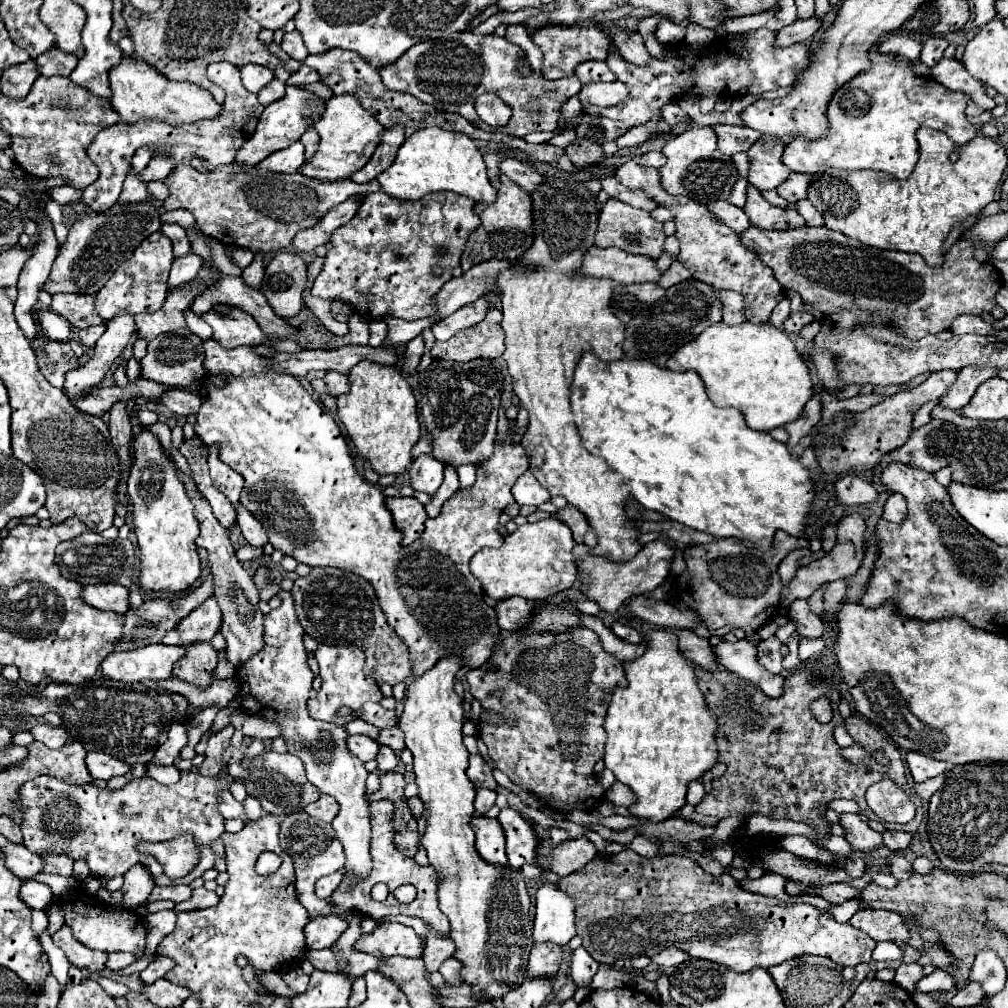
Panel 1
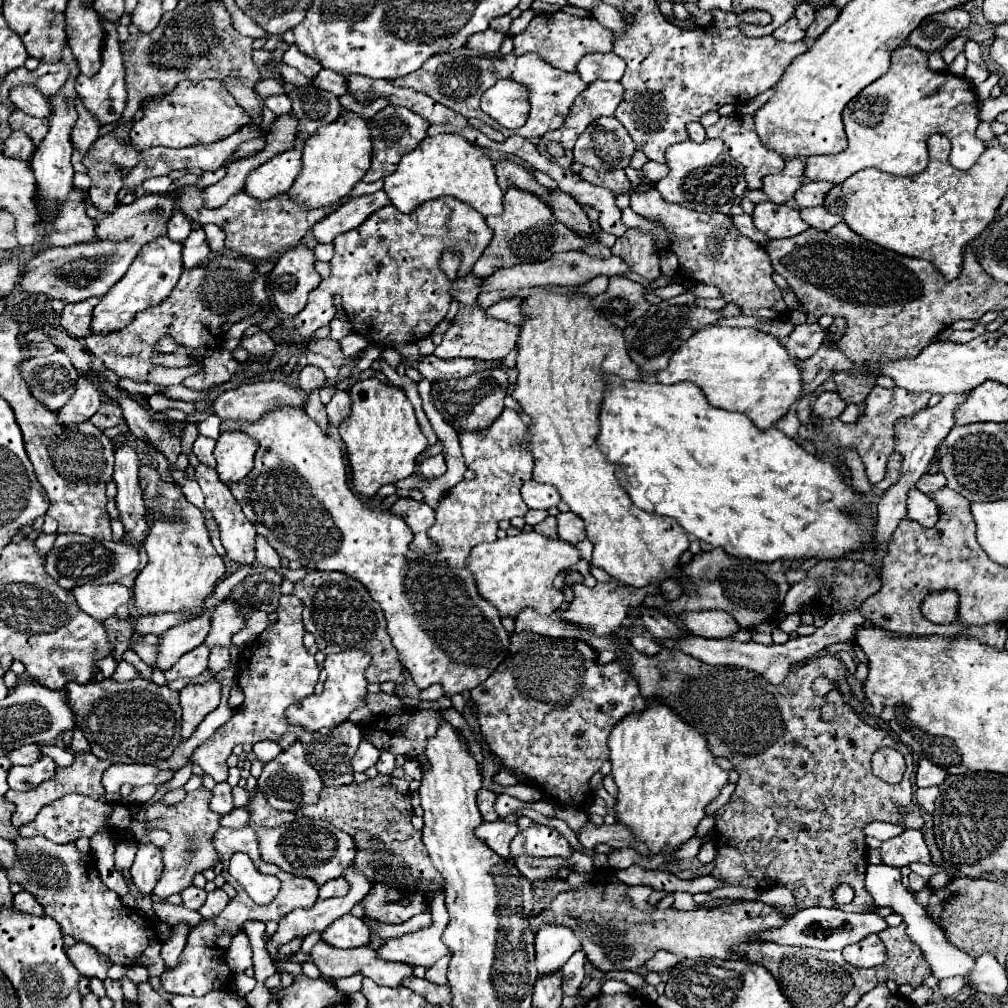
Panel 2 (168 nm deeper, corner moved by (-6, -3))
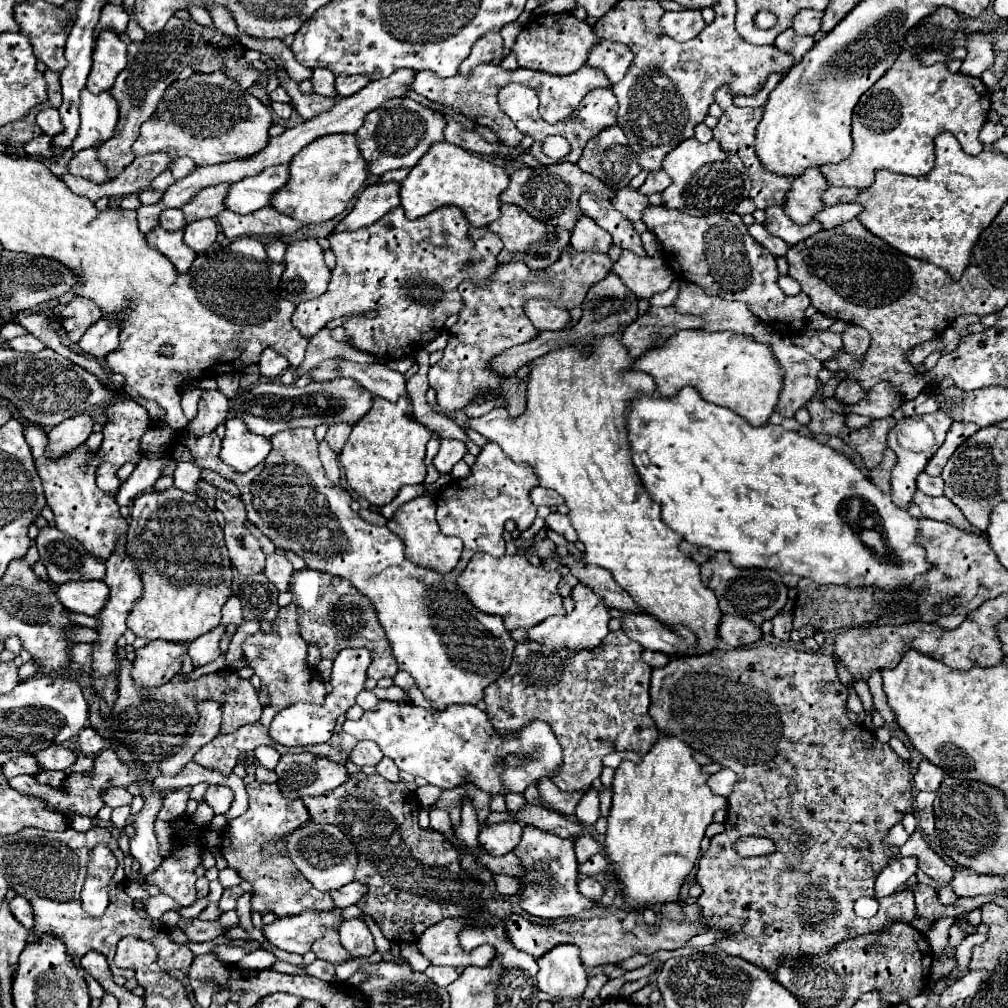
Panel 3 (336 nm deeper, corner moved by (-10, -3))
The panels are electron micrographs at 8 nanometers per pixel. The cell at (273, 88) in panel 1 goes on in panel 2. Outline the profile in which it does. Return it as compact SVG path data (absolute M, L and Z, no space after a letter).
M286 93L266 97L266 99L264 99L264 105L266 105L274 115L284 115L284 113L290 113L290 111L292 111L292 101L290 101L290 97L288 97Z

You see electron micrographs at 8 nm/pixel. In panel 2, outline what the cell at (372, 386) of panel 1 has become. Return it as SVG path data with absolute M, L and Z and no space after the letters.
M370 377L366 381L354 383L354 387L348 393L352 399L352 413L338 425L338 433L346 443L346 451L352 467L352 481L356 491L364 497L372 497L382 485L396 483L400 479L410 477L416 471L416 457L428 447L428 441L420 431L412 403L408 401L408 397L400 387L392 387L388 383L382 383L376 377Z

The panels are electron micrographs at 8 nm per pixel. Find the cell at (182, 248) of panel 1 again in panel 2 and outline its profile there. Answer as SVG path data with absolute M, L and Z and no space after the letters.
M176 211L174 215L172 215L172 219L168 221L168 237L172 239L172 241L178 241L178 243L184 243L186 239L188 239L188 233L192 231L192 225L190 225L190 221L180 213L180 211Z

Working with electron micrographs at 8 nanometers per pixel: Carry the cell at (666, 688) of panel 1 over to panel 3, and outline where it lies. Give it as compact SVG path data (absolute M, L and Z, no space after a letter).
M660 735L658 743L642 755L642 763L634 765L622 761L612 781L612 809L608 815L606 831L606 857L614 867L620 883L620 893L630 907L652 907L662 903L680 901L680 887L690 877L690 871L700 857L700 841L706 827L712 823L712 815L718 809L726 809L726 797L712 793L706 785L708 775L700 771L700 765L692 759L692 749L670 735Z

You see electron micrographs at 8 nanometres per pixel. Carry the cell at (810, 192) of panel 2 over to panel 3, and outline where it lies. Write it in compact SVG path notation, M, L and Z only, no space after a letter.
M830 187L822 199L826 205L838 205L838 203L854 203L856 201L856 195L860 191L858 189L852 189L852 187Z

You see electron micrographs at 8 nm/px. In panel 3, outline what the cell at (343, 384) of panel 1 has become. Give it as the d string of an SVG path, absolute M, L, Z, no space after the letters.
M338 423L338 425L332 425L332 427L328 429L328 433L326 433L326 443L330 445L330 449L332 449L334 453L340 453L340 451L344 449L344 445L346 445L346 441L348 441L348 437L350 437L350 431L352 431L352 427L350 427L348 423Z

